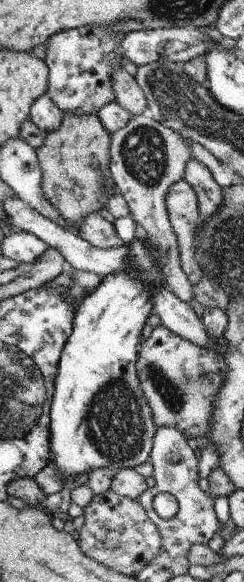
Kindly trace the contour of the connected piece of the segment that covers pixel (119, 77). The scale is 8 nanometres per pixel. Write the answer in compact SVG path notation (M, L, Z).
M124 67L113 70L111 82L119 106L123 106L131 116L147 114L148 104L145 94L137 84L135 77L131 76Z

